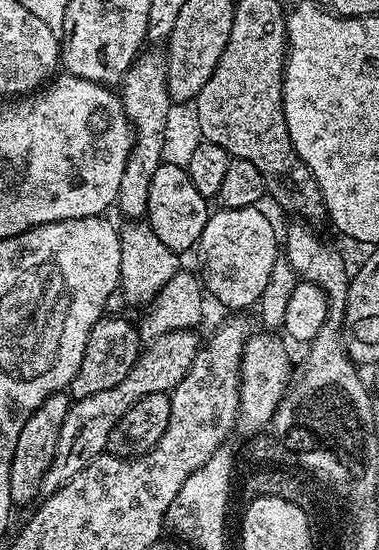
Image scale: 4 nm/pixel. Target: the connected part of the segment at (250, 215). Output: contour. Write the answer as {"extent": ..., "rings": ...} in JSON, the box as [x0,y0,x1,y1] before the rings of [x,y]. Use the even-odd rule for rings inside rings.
{"extent":[196,206,280,307],"rings":[[[261,206],[245,209],[218,209],[204,225],[204,233],[198,239],[196,256],[202,262],[200,282],[205,294],[210,295],[222,307],[233,303],[257,304],[268,285],[269,274],[280,257],[280,239],[269,217]]]}

